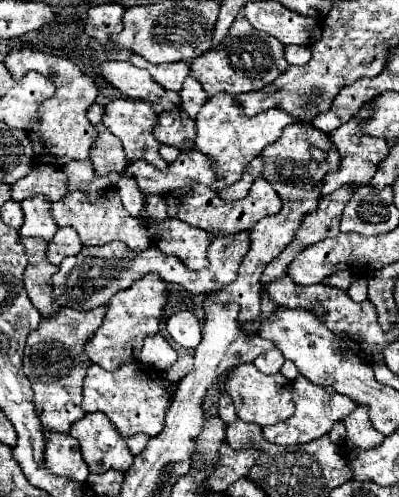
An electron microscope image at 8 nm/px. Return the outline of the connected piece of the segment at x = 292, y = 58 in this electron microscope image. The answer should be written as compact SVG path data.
M287 45L285 47L285 59L289 65L305 65L311 59L311 47Z

